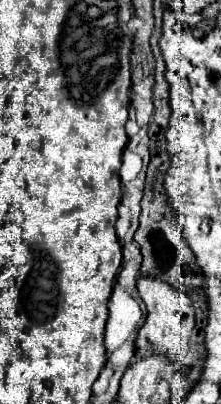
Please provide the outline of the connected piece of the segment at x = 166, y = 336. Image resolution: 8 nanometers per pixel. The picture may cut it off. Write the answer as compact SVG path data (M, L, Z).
M141 275L137 279L137 291L139 291L139 297L143 299L143 303L147 305L147 319L135 339L135 347L137 347L139 355L151 353L151 351L161 351L161 353L169 353L169 357L173 357L177 361L181 355L187 353L189 335L195 329L195 307L193 307L191 297L187 293L181 293L173 283L169 283L165 279L145 277L145 275Z

